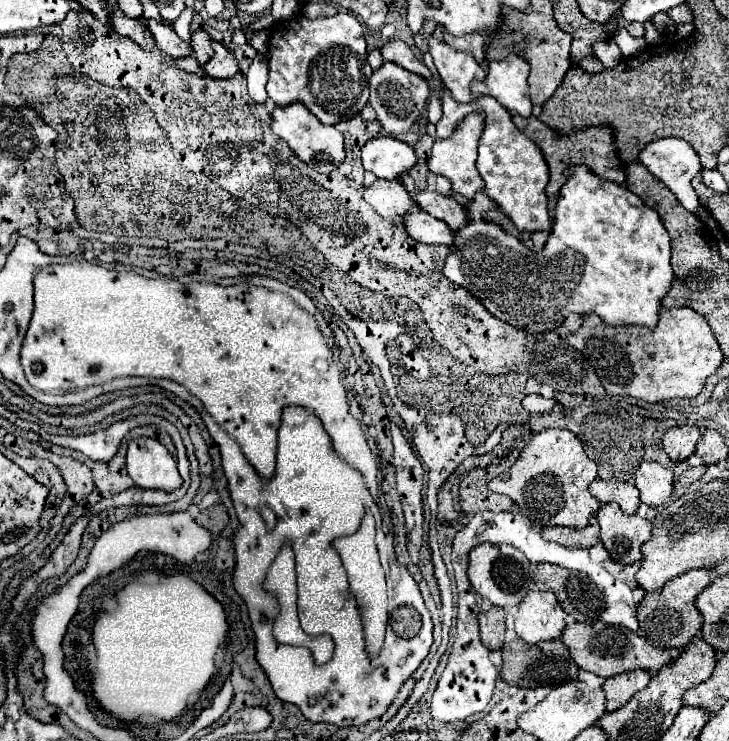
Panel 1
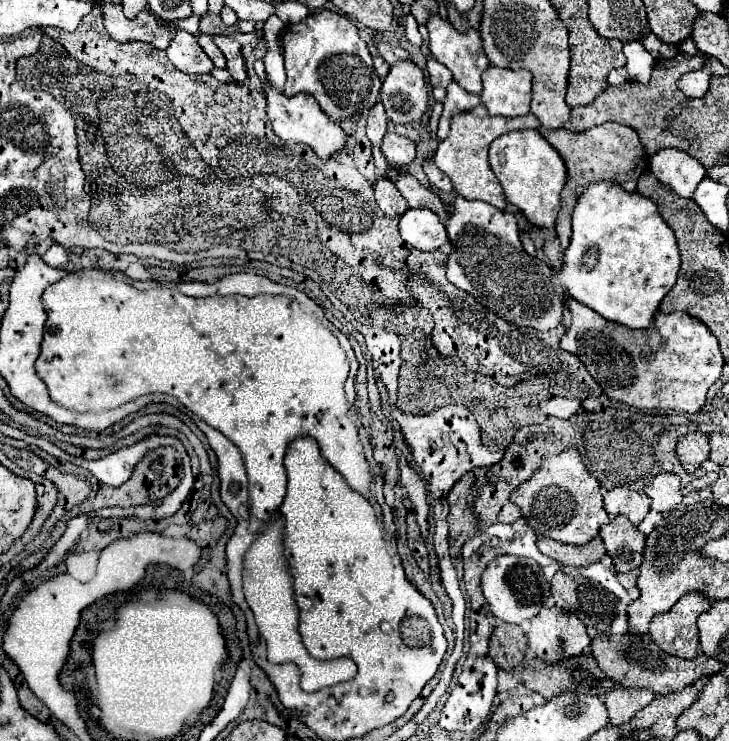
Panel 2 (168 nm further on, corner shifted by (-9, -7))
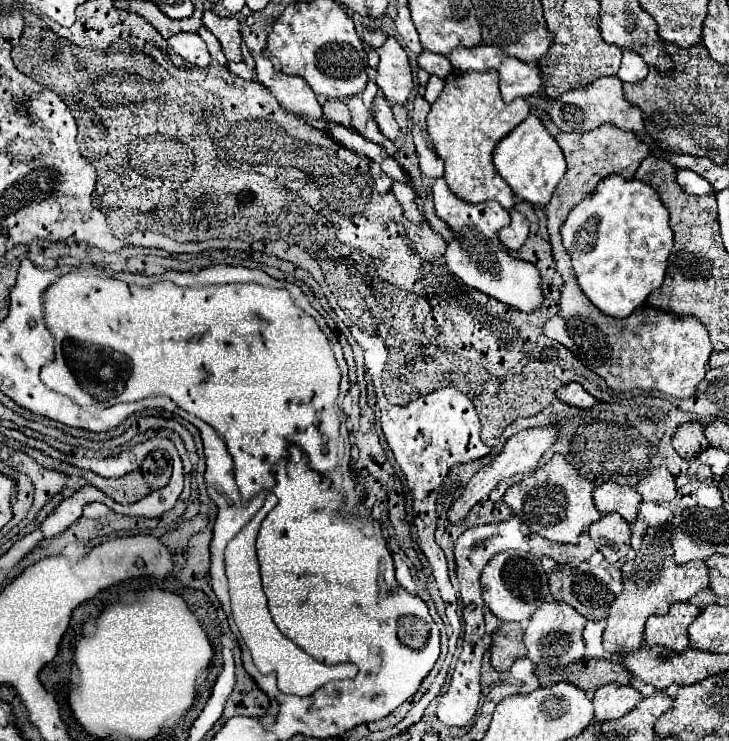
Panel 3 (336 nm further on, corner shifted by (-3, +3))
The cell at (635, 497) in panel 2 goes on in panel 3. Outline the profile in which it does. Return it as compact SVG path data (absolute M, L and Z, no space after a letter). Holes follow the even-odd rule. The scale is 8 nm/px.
M602 483L594 489L594 505L600 513L620 513L624 521L632 523L636 519L638 505L642 503L640 493L636 487L630 485L618 485L618 483Z

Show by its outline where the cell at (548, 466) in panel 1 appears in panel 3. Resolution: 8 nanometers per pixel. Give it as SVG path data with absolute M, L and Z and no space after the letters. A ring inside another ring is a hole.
M554 455L546 467L536 469L528 479L512 485L504 495L504 503L530 527L532 533L542 535L548 541L574 545L580 533L600 519L598 509L594 509L592 491L592 481L578 475L562 455Z

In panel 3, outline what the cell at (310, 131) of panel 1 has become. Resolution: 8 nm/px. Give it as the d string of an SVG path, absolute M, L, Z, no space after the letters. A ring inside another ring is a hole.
M254 55L258 81L282 103L282 107L302 119L320 119L322 107L302 77L286 77L264 55Z

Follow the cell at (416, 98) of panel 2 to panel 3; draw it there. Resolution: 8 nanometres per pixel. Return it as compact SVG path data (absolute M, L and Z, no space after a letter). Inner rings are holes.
M386 37L384 45L376 49L380 65L376 69L376 85L392 105L404 105L412 91L412 69L406 51L394 37Z

